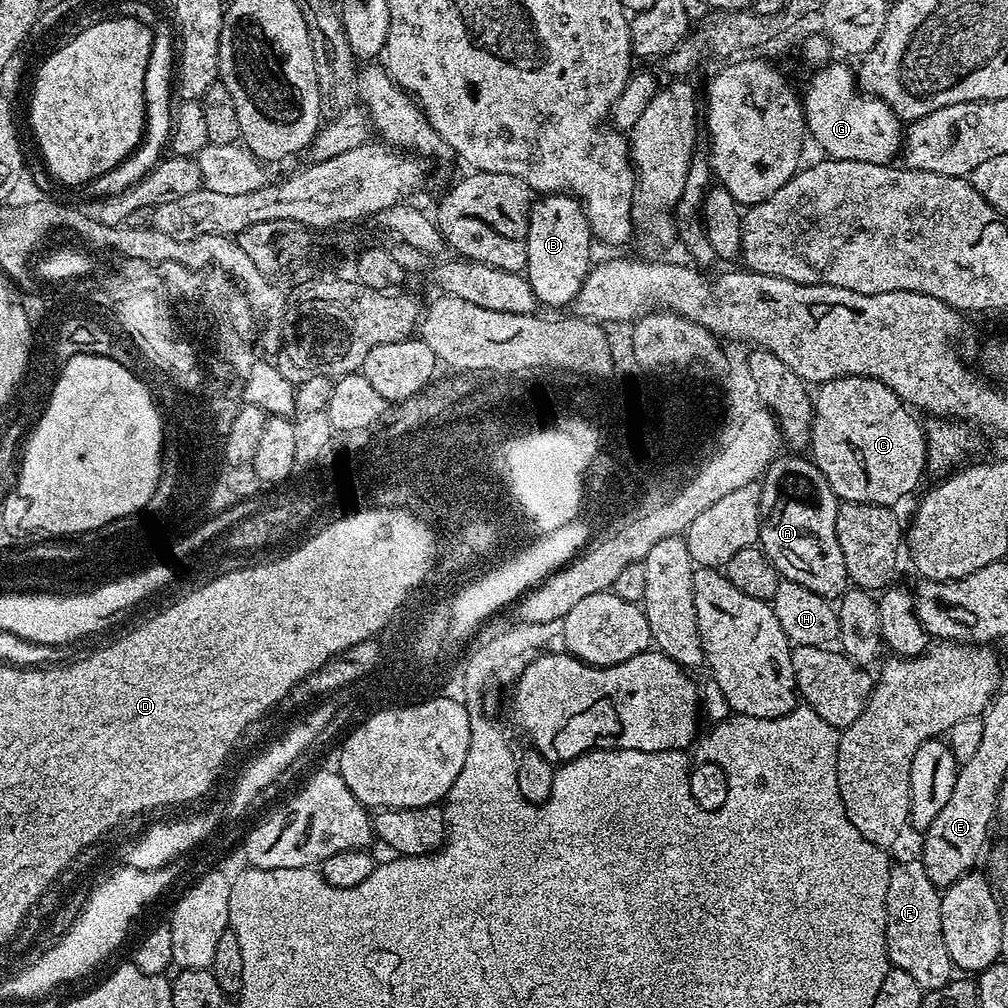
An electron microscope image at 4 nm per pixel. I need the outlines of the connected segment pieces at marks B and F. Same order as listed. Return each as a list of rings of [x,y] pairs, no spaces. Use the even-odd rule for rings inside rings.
[[[544,194],[533,203],[528,210],[526,275],[528,285],[534,290],[541,305],[549,304],[552,308],[560,308],[563,304],[571,305],[575,301],[594,260],[592,244],[594,245],[592,231],[575,196]]]
[[[912,858],[912,860],[904,860],[901,864],[898,862],[892,864],[890,870],[890,882],[886,886],[886,930],[884,931],[884,937],[886,938],[886,950],[888,951],[888,962],[891,967],[902,970],[906,974],[910,974],[910,978],[914,978],[914,982],[918,982],[918,986],[922,990],[933,992],[938,990],[942,986],[946,986],[949,980],[954,976],[954,965],[950,954],[946,950],[946,942],[942,939],[942,910],[940,909],[940,897],[941,893],[936,889],[934,884],[930,882],[929,876],[926,875],[926,866],[919,858]]]

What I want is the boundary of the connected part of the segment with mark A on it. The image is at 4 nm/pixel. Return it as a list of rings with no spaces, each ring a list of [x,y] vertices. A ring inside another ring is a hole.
[[[800,454],[777,455],[759,481],[758,544],[783,579],[800,583],[832,602],[843,596],[850,584],[836,533],[838,497],[815,463],[803,458]]]

